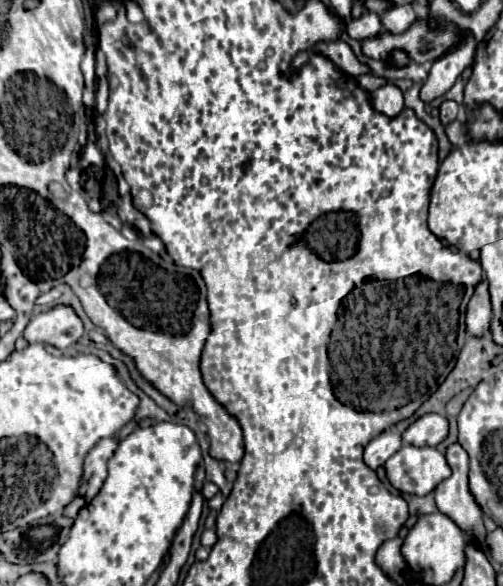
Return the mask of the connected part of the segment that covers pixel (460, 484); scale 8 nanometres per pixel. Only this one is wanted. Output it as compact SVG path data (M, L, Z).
M451 444L445 450L451 476L441 480L435 488L437 508L449 516L469 540L477 540L483 546L485 528L481 520L481 508L475 504L475 498L469 492L469 458L461 444Z

